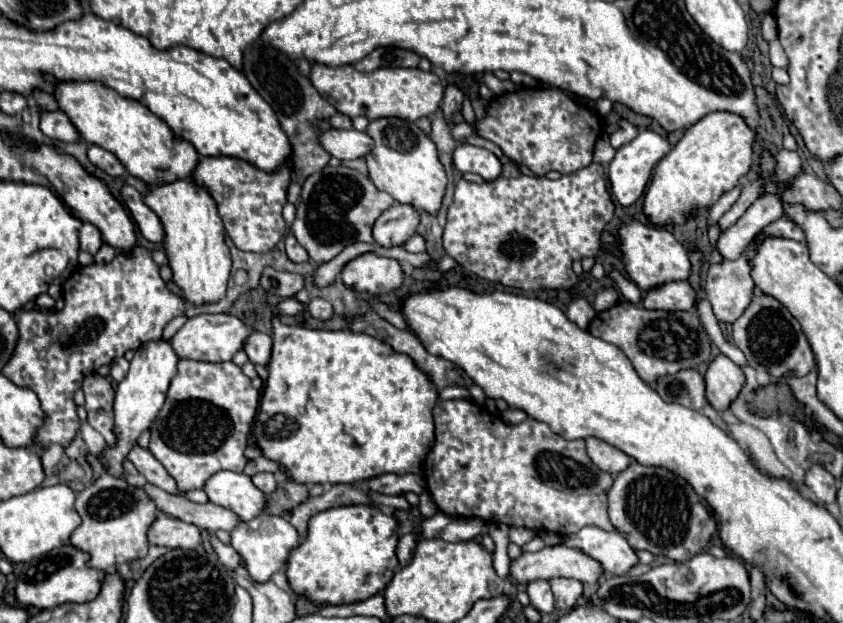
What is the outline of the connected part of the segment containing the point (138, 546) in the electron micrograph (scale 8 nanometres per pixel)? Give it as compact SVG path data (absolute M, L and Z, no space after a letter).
M103 474L77 494L75 510L81 516L81 526L71 534L71 546L89 554L87 566L107 570L117 564L143 558L147 554L147 530L157 518L157 506L141 492L141 488L127 484L121 478Z

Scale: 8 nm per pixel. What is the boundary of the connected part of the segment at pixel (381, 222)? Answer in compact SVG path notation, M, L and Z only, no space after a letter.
M393 204L373 224L373 240L379 246L403 246L415 234L419 214L409 204Z

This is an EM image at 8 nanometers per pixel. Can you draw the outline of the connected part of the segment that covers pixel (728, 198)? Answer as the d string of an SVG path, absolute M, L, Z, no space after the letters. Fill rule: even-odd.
M741 186L733 188L731 192L727 192L727 194L721 196L721 200L709 210L709 224L715 224L715 222L717 222L733 204L735 204L735 200L739 198L739 192L741 192Z

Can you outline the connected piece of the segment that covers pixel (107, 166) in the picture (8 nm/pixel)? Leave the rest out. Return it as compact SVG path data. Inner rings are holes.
M89 146L89 160L93 160L93 164L101 170L105 170L109 176L121 176L125 172L123 164L117 160L115 154L99 148L99 146Z

